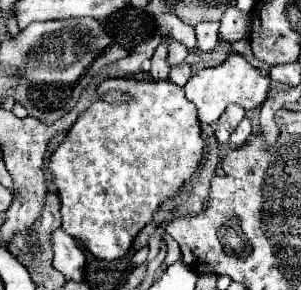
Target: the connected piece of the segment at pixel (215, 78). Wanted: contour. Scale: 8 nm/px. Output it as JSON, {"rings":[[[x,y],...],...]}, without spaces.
{"rings":[[[232,54],[224,64],[216,66],[216,68],[198,70],[184,86],[186,98],[196,106],[198,118],[206,124],[214,124],[222,116],[226,106],[230,106],[230,104],[238,104],[244,110],[258,108],[266,100],[268,90],[270,90],[270,80],[266,76],[262,76],[258,68],[250,66],[238,54]]]}

